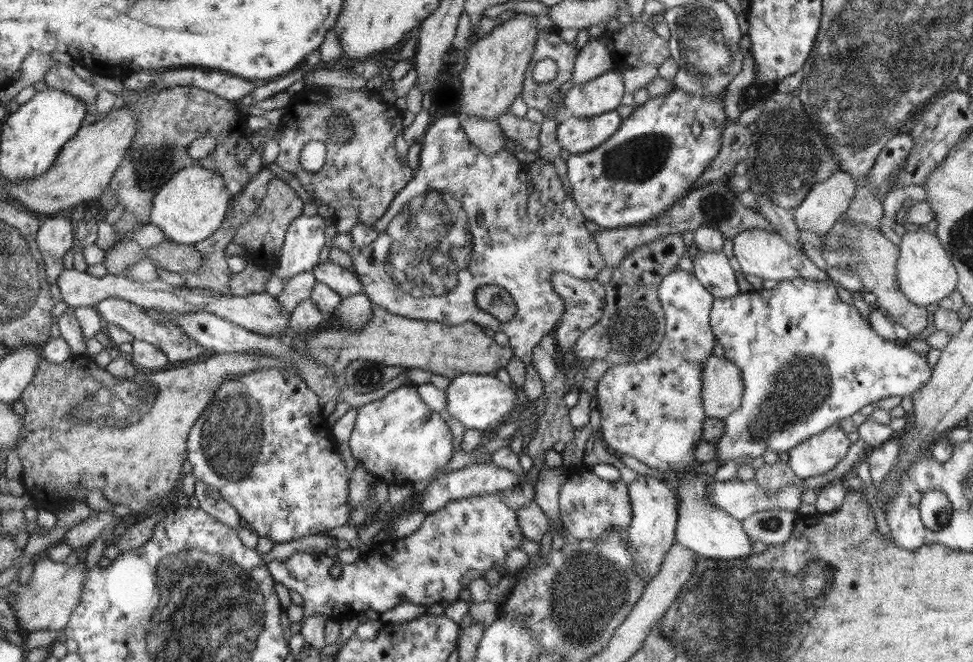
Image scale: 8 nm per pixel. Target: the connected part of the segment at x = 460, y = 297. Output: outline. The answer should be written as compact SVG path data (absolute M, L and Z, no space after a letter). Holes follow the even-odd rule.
M444 115L438 118L432 126L426 129L424 139L421 141L419 170L414 172L413 177L406 183L406 186L395 196L395 199L390 203L390 208L373 224L373 228L379 232L379 236L368 247L360 247L360 254L356 254L356 256L362 256L364 262L362 260L354 260L352 270L362 283L363 293L371 302L376 306L385 308L392 314L414 320L429 320L430 322L441 322L448 325L457 325L472 321L481 327L488 326L495 333L504 332L509 338L509 345L513 350L514 356L520 358L526 365L526 382L524 384L526 400L535 403L544 393L544 384L538 373L536 373L534 366L532 366L531 358L534 347L539 344L544 336L551 334L555 330L565 309L564 300L554 292L552 283L550 282L551 274L554 271L564 271L580 280L592 280L596 278L597 274L605 267L605 262L597 247L594 235L584 225L587 221L584 213L577 207L571 196L564 191L553 164L544 162L539 156L519 160L513 154L506 151L506 149L499 150L495 155L487 155L468 140L467 134L461 127L460 119L456 115ZM484 284L502 286L502 288L505 288L510 293L517 306L517 312L511 321L500 322L489 313L485 313L476 307L476 290Z

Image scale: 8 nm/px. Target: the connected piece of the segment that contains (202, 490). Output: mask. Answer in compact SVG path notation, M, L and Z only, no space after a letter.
M196 481L194 496L198 500L200 509L204 510L204 512L212 516L215 520L218 520L218 522L237 529L244 526L244 521L238 515L238 511L229 503L226 503L216 489L210 488L202 481Z

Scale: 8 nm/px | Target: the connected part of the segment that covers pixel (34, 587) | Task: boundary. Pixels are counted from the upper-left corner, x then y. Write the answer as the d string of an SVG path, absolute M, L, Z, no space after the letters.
M49 558L38 560L33 566L33 573L25 585L13 589L11 603L18 626L23 633L36 632L36 630L57 630L68 624L72 611L80 602L82 584L85 583L86 570L84 560L70 568L66 563L54 562Z

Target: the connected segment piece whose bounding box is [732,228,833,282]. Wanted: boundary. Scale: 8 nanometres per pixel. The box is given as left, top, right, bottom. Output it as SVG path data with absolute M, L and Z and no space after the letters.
M753 228L739 232L733 239L733 254L740 264L742 272L753 274L763 280L792 280L802 277L810 280L832 281L800 249L792 246L776 232Z

